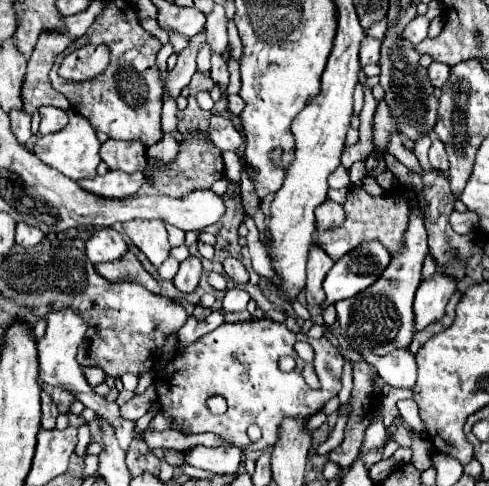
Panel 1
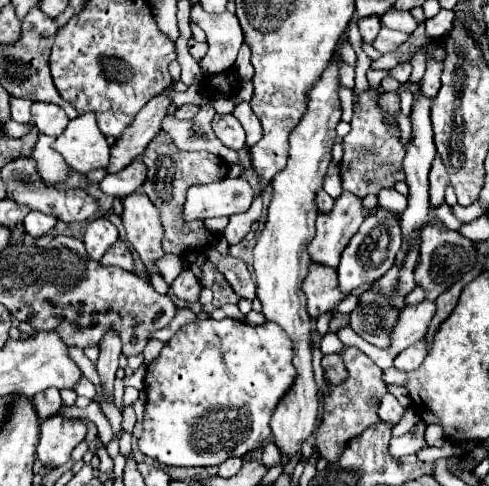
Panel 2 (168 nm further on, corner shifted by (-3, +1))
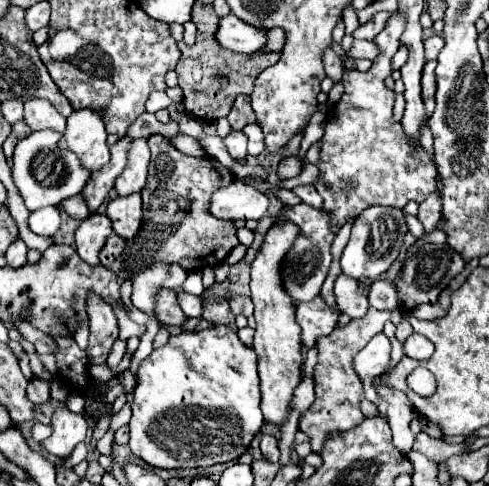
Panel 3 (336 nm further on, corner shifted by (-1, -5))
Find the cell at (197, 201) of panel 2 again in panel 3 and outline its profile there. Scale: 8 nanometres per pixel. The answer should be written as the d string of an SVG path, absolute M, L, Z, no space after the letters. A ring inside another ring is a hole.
M235 179L229 187L213 193L211 213L217 219L261 219L269 207L269 195Z

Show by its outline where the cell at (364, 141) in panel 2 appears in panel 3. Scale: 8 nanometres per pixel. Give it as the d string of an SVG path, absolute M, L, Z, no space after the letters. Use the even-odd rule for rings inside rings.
M395 11L385 29L377 35L377 39L373 39L373 43L381 47L381 55L373 59L371 69L365 73L343 73L343 97L333 105L333 111L325 121L317 163L319 179L315 181L315 187L323 197L323 211L329 211L329 217L333 219L335 235L347 221L353 221L367 207L405 207L409 201L421 203L437 189L437 167L433 155L423 147L409 151L409 139L405 139L401 123L393 121L395 93L383 83L391 75L391 57L399 49L403 29L405 17Z

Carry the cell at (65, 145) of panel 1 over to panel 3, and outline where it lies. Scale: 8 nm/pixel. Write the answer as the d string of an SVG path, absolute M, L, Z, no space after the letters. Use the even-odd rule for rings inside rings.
M91 109L73 111L67 117L67 129L59 141L59 147L71 149L87 169L101 169L111 157L103 117Z

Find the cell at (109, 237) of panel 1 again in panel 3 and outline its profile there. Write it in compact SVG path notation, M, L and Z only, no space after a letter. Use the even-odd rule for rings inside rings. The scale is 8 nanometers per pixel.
M89 215L75 233L77 253L81 255L81 259L85 259L89 265L99 265L99 251L111 233L113 229L107 215Z

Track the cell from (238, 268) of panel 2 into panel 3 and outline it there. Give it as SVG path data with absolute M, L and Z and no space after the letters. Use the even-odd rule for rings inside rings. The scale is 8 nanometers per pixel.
M231 297L229 307L231 307L233 315L245 315L245 317L253 315L253 303L249 297Z

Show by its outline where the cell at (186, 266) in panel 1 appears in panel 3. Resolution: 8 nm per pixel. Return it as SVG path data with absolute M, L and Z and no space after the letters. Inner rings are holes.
M161 289L155 299L155 315L159 323L167 325L183 325L187 321L185 313L181 311L177 297L173 295L171 289Z

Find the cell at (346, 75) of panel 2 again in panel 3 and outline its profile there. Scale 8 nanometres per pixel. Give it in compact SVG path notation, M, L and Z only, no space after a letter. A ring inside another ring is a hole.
M325 49L323 65L325 65L327 77L331 77L333 81L339 81L341 79L341 75L343 75L343 61L339 59L339 55L335 55L333 49Z

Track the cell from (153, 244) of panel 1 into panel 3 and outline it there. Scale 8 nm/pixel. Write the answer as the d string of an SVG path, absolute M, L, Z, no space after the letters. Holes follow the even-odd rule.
M133 193L127 197L115 197L107 203L105 215L113 223L113 231L123 239L131 241L141 227L141 195Z

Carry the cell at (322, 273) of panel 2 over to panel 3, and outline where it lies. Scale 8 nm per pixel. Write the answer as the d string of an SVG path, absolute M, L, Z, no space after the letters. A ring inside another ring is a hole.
M321 297L299 303L295 309L295 319L301 327L301 345L305 349L311 349L317 345L319 337L329 335L339 319L339 311L331 311Z

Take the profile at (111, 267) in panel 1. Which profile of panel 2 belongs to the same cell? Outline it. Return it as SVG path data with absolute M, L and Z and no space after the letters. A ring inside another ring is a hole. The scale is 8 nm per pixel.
M117 241L101 259L103 267L121 267L125 271L135 271L133 265L133 255L129 251L129 247L123 241Z

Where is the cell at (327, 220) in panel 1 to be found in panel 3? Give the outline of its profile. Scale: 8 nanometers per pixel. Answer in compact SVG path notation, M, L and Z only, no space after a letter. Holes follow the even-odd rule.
M299 185L299 187L293 189L293 193L299 195L299 197L303 199L303 203L307 203L307 205L311 205L311 207L321 209L321 205L323 205L323 199L321 199L321 195L315 191L313 185Z

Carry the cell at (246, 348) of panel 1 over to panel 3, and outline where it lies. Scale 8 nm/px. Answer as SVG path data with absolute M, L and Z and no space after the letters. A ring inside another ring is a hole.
M215 325L211 329L205 329L205 331L193 331L193 333L187 333L183 331L181 335L175 335L175 337L169 337L169 343L159 347L159 349L153 349L153 353L143 359L143 363L137 367L135 371L135 377L137 377L137 387L135 387L135 393L133 393L133 403L131 403L131 409L133 409L133 415L131 415L131 421L129 421L129 435L131 435L131 441L129 441L129 447L131 451L143 459L147 465L151 467L161 467L161 469L179 469L179 467L209 467L209 465L217 465L217 463L231 463L235 461L237 457L241 457L251 439L259 433L261 425L263 425L263 413L261 413L261 395L259 395L259 375L257 375L257 355L251 347L245 347L237 333L233 333L229 327L225 325Z

